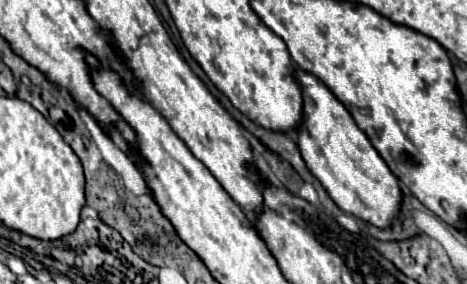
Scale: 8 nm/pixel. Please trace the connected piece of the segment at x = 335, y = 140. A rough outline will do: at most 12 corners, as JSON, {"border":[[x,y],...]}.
{"border":[[295,68],[297,146],[343,212],[379,228],[397,178],[347,108]]}

